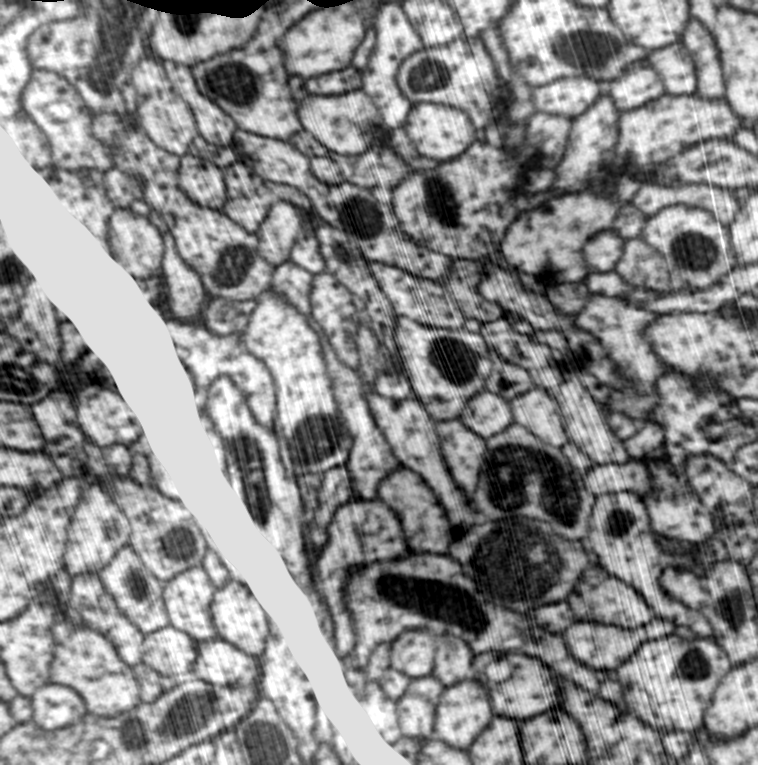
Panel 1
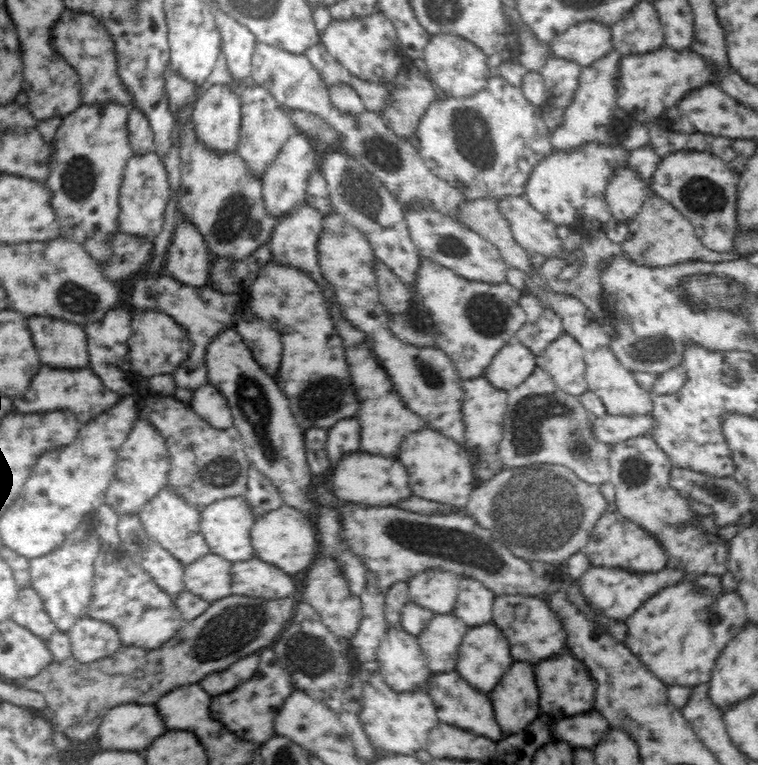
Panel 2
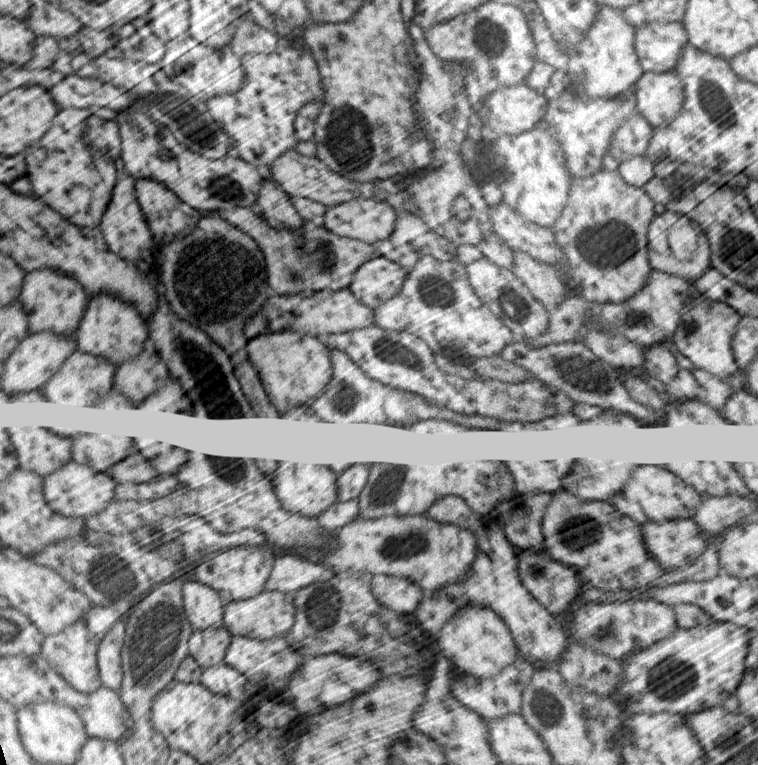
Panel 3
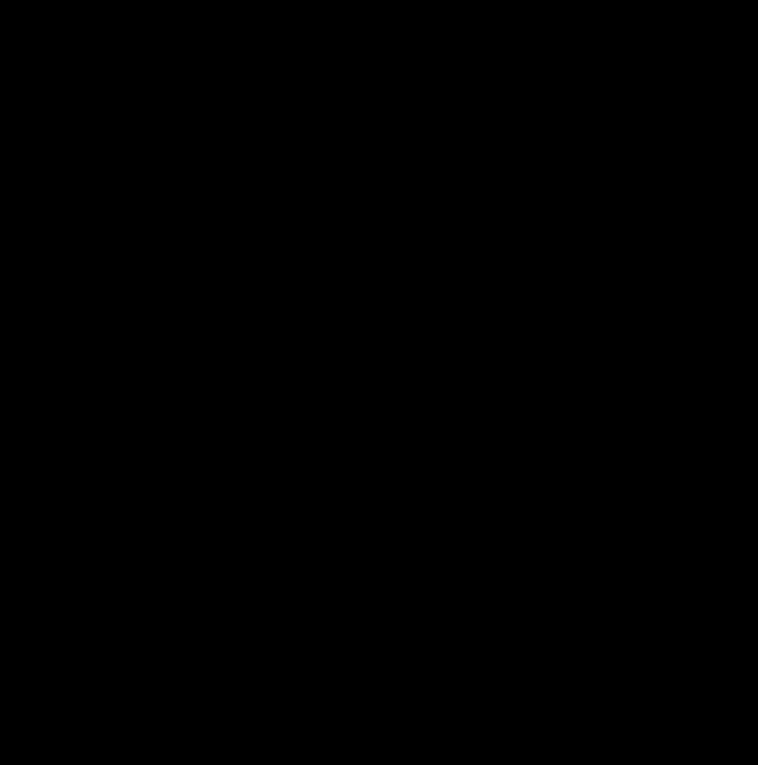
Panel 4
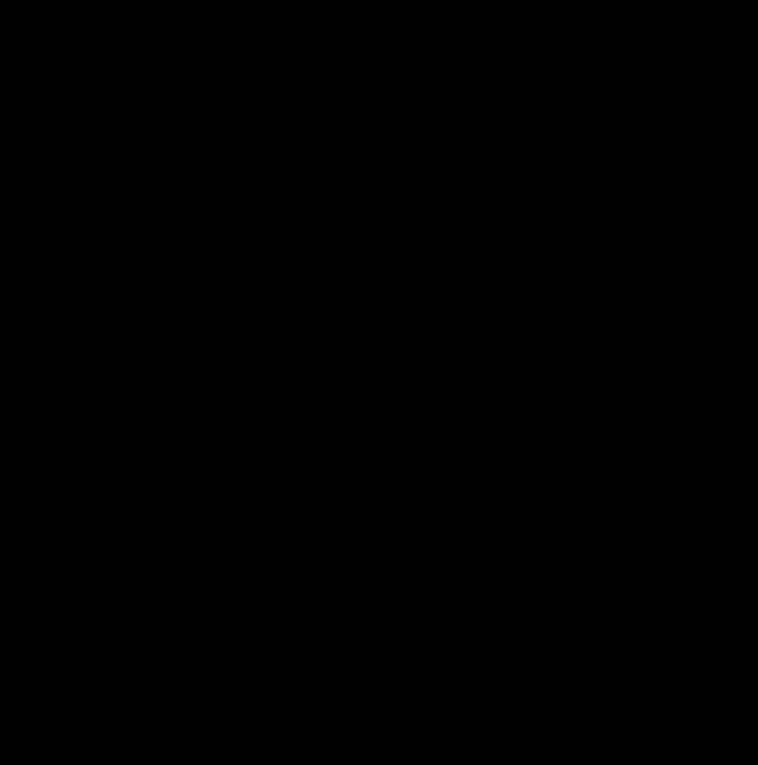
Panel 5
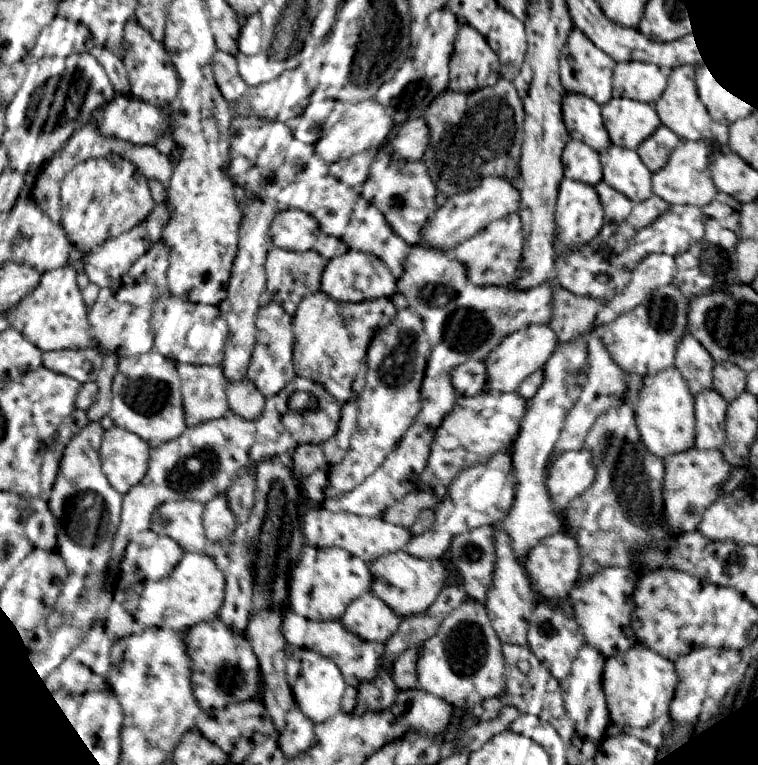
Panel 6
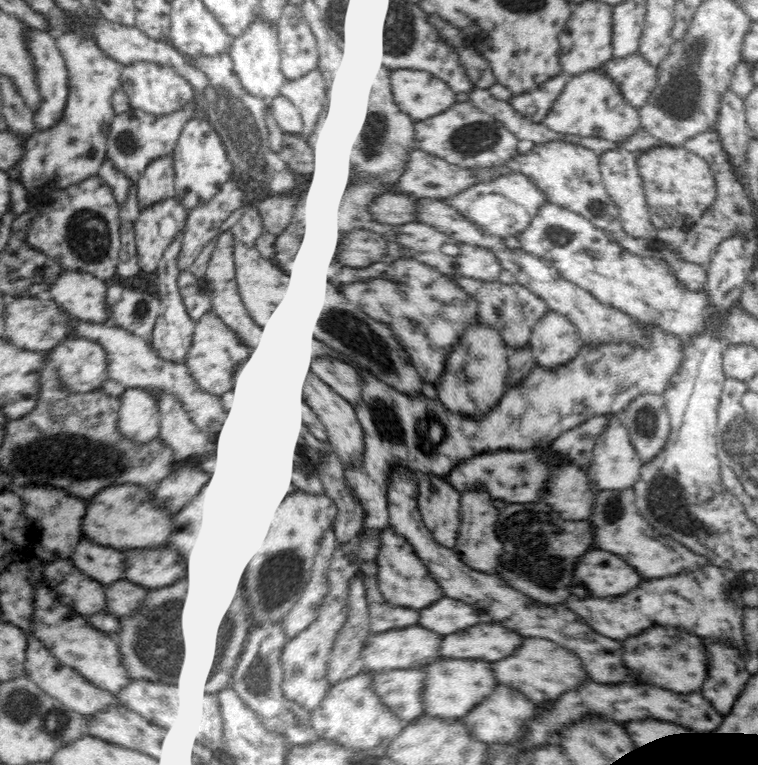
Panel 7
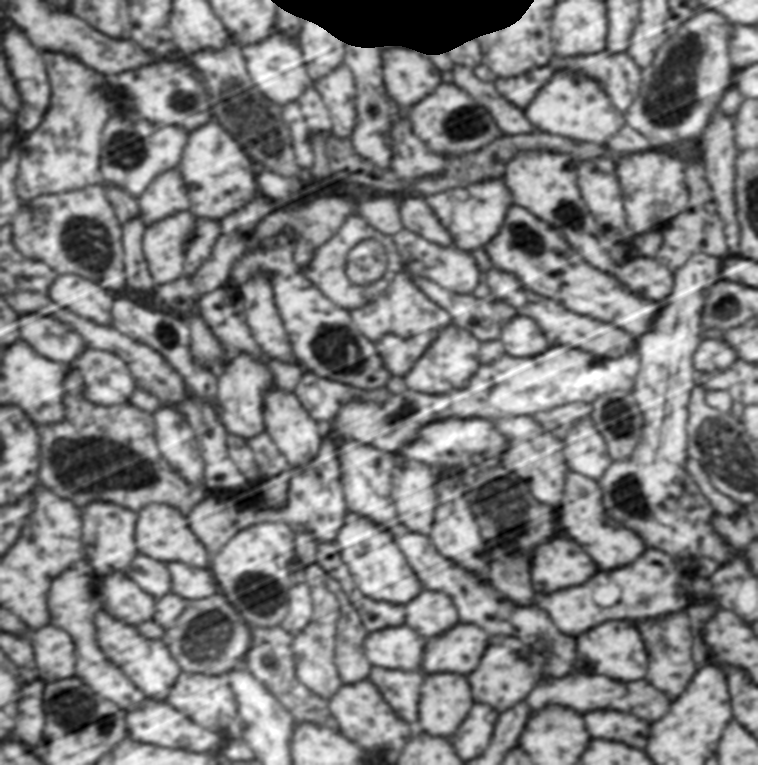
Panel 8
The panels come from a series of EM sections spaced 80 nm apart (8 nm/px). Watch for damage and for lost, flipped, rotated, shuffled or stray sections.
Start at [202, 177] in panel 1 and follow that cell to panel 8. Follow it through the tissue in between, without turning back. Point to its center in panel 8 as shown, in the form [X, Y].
[167, 196]

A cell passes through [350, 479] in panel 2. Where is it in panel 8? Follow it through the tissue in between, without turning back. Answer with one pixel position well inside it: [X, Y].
[286, 422]

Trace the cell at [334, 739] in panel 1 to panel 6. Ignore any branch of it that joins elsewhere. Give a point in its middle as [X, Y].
[686, 181]

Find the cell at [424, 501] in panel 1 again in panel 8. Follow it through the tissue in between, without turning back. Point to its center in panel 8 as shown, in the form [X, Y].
[414, 493]

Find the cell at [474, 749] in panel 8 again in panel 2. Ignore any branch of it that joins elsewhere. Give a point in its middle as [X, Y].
[516, 703]

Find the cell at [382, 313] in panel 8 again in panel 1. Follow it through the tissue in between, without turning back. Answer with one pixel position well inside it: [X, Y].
[442, 367]

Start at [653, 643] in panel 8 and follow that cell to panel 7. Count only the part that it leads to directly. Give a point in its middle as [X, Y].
[728, 676]

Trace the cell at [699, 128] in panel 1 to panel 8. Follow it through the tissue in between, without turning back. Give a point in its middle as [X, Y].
[572, 106]

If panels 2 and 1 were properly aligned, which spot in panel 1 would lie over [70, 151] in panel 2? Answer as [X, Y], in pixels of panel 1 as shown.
[1, 243]

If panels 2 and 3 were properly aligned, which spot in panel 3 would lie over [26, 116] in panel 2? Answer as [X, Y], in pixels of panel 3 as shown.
[748, 721]

